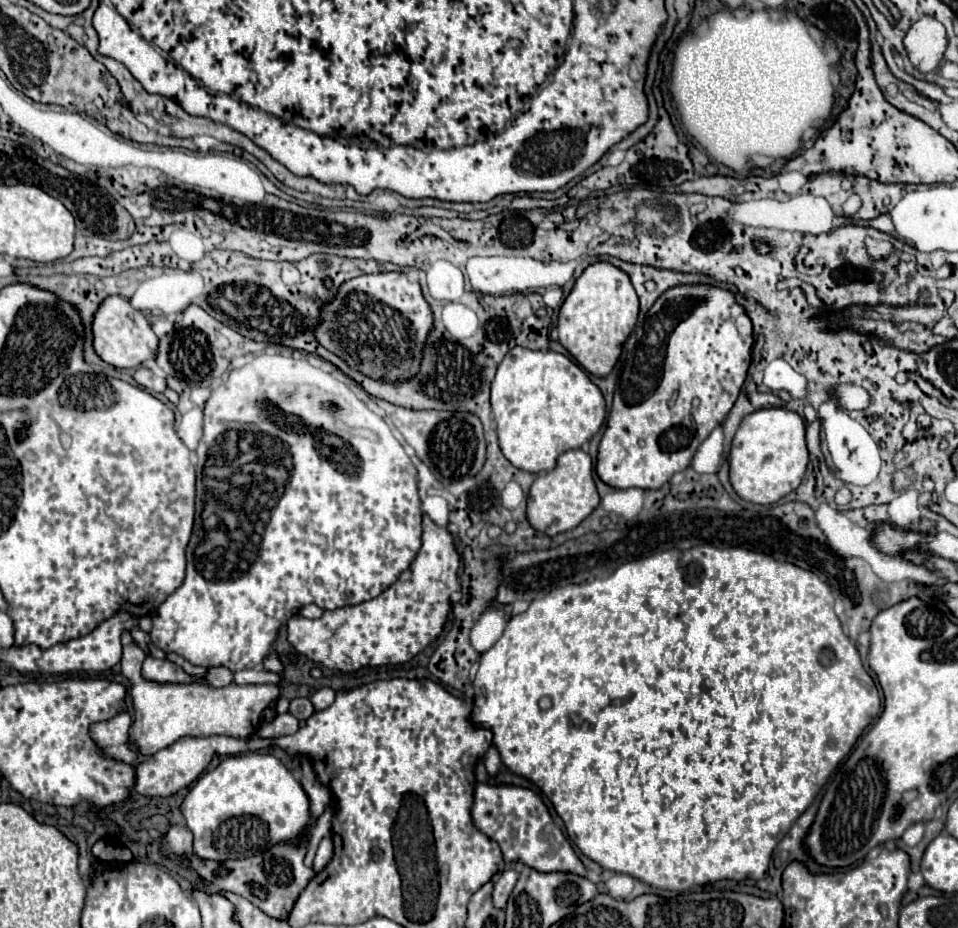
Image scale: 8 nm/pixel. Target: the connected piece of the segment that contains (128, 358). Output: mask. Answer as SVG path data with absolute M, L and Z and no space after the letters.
M108 296L98 306L98 310L94 312L94 320L92 320L92 336L94 336L92 344L94 344L96 354L106 364L116 366L116 368L136 368L144 360L156 356L156 346L158 346L156 334L152 332L144 314L134 310L130 302L122 296Z

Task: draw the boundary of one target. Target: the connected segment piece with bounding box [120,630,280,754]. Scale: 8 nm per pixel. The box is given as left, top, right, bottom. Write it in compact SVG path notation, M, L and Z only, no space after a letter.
M124 631L121 635L122 648L122 674L132 682L132 706L134 706L134 722L130 728L130 742L134 742L142 754L154 754L170 744L174 744L182 736L212 736L212 734L224 734L224 736L234 736L234 738L246 738L256 732L260 727L260 717L262 710L280 696L280 688L274 684L262 684L262 686L238 686L230 684L228 688L208 688L206 684L156 684L148 682L140 676L140 666L146 654L142 648L136 646L132 640L130 632Z

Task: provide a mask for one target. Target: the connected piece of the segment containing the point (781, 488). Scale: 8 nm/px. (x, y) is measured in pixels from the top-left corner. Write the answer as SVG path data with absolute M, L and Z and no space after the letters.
M762 408L748 414L732 440L728 458L730 484L742 500L762 506L782 500L800 486L808 466L802 416L784 408Z

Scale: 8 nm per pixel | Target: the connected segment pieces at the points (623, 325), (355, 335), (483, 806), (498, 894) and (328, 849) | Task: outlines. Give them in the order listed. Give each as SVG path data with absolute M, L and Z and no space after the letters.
M598 262L588 266L576 280L574 290L560 308L556 328L560 334L560 344L570 352L570 356L592 376L604 378L618 362L622 346L634 330L636 320L638 296L630 284L628 274L608 262Z
M402 272L366 274L344 282L338 298L324 308L324 322L316 328L316 340L344 358L352 368L368 376L406 380L420 366L422 346L432 330L432 310L418 282L408 282Z
M478 784L474 792L472 820L480 832L500 844L506 862L520 860L522 864L538 872L572 872L578 876L586 876L584 864L578 860L568 840L554 824L540 796L536 796L532 790L516 786Z
M506 870L506 872L502 872L502 874L496 878L496 882L494 882L494 892L492 892L492 902L494 902L496 908L504 908L504 906L506 906L506 900L508 900L508 896L510 896L510 892L512 892L516 880L518 880L518 874L516 874L514 870Z
M324 836L318 850L316 850L316 858L314 858L314 872L320 874L324 870L324 866L330 862L334 854L334 846L332 846L332 838L330 836Z

